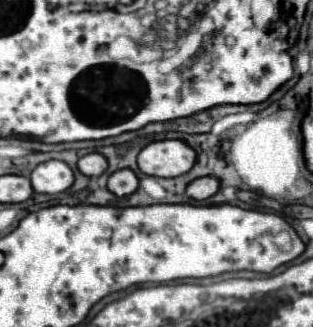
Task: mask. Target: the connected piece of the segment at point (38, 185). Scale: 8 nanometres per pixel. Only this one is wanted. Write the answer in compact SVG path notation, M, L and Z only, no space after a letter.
M47 160L31 172L33 190L43 194L65 192L67 188L73 186L73 180L75 180L73 170L69 168L69 164L61 160Z

